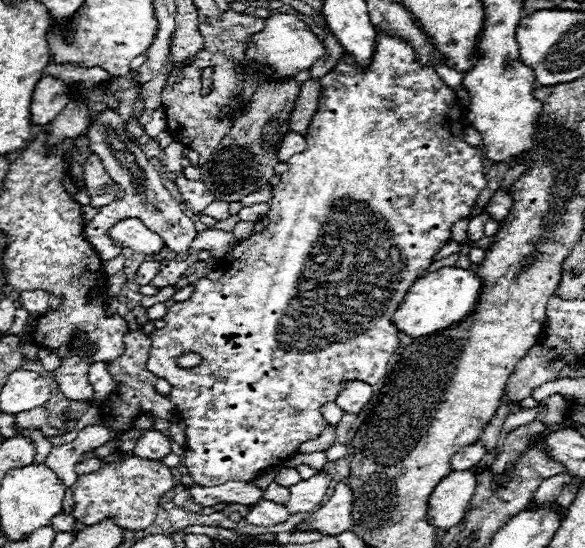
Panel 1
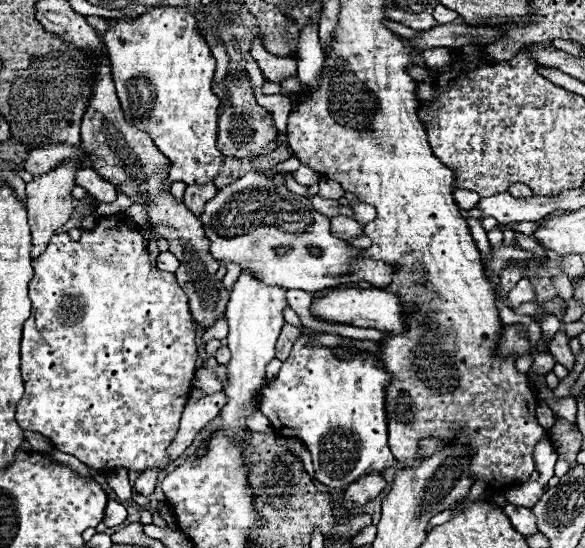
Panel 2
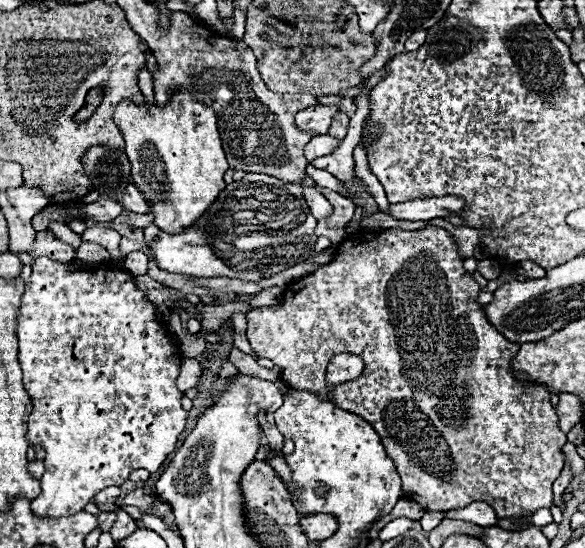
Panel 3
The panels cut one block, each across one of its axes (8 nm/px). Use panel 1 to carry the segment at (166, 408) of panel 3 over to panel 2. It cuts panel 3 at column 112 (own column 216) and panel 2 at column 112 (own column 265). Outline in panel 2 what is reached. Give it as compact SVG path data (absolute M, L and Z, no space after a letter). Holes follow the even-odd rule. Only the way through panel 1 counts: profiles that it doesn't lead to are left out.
M116 214L112 218L98 218L94 228L84 230L78 242L74 242L68 234L52 236L46 250L38 258L34 258L34 278L30 280L30 290L28 290L28 296L32 300L32 316L24 322L24 332L22 332L20 370L26 384L26 394L16 406L16 422L22 426L22 430L46 436L60 452L72 454L80 462L88 464L88 468L102 472L110 472L114 468L126 468L136 472L146 472L152 468L164 470L170 464L166 450L180 428L180 414L190 398L192 378L196 372L194 362L198 350L194 346L194 328L188 308L188 296L178 286L174 274L160 272L150 266L150 256L144 250L142 236L136 228L138 226L132 220L128 220L124 214Z

